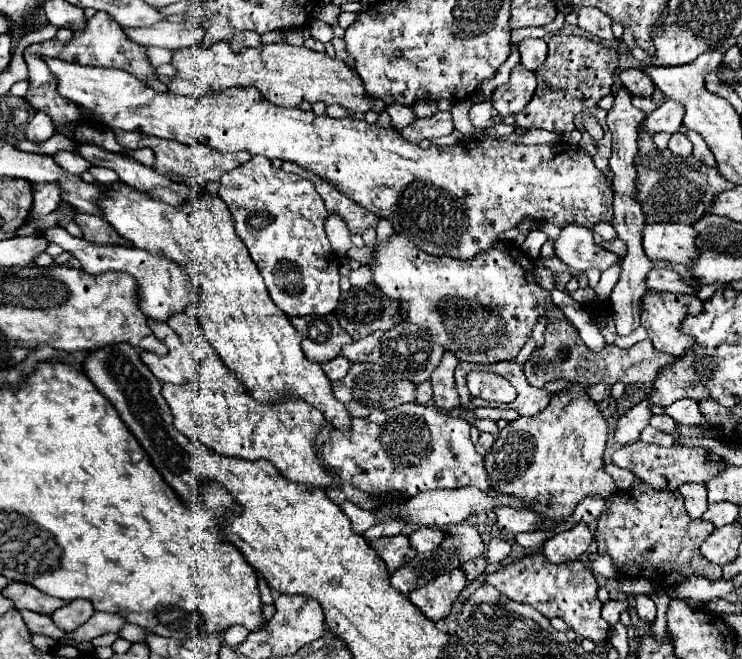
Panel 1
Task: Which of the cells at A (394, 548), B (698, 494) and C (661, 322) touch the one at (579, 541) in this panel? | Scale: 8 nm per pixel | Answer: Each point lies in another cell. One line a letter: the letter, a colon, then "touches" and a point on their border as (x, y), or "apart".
A: apart
B: apart
C: apart

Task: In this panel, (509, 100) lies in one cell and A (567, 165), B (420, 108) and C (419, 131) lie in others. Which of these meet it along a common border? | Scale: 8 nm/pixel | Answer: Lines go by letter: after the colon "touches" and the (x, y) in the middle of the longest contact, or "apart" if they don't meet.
A: apart
B: apart
C: apart

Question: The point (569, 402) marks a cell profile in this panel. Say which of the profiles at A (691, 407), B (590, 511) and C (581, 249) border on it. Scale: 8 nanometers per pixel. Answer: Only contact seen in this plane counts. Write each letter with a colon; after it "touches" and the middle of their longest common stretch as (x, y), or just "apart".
A: apart
B: touches (581, 500)
C: apart

